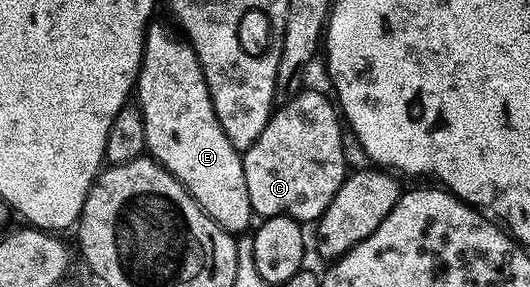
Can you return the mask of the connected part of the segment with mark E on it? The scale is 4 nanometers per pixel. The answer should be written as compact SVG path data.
M153 24L145 31L145 51L141 53L141 71L137 73L135 83L135 102L143 116L145 149L148 157L171 172L171 176L175 176L175 180L187 188L204 214L237 236L248 231L255 218L251 200L247 196L247 180L241 163L243 154L233 147L231 140L227 140L227 132L223 132L219 124L219 116L213 107L211 92L195 52L184 37L172 25L169 26Z

